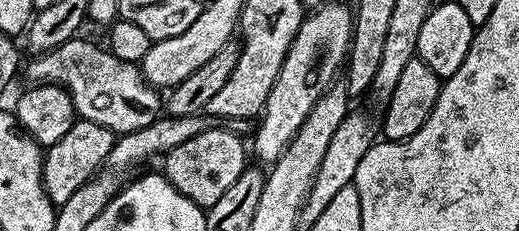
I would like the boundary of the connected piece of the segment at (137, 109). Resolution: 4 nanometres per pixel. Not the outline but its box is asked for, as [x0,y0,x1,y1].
[24,38,160,134]

